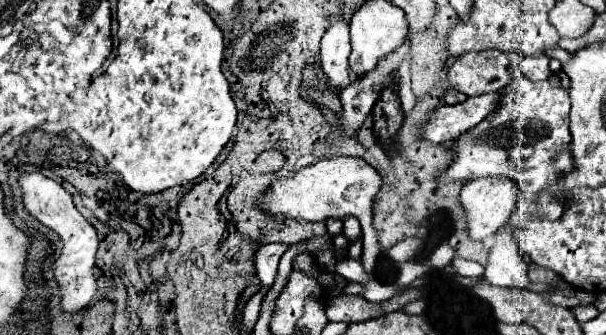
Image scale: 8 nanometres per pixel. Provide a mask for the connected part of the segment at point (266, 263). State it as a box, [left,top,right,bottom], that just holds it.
[255,243,289,287]

